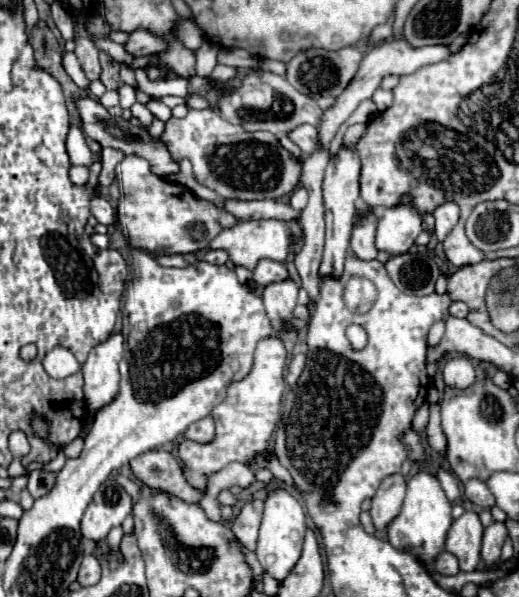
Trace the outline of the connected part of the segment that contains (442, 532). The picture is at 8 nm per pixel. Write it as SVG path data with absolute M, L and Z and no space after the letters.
M420 469L418 473L414 473L410 477L404 505L402 505L398 517L394 517L392 523L388 525L388 541L400 551L408 549L430 571L434 571L434 567L432 567L434 557L438 553L442 553L444 541L446 541L446 531L450 529L450 523L452 523L450 513L452 513L452 503L448 501L438 477L426 469Z

